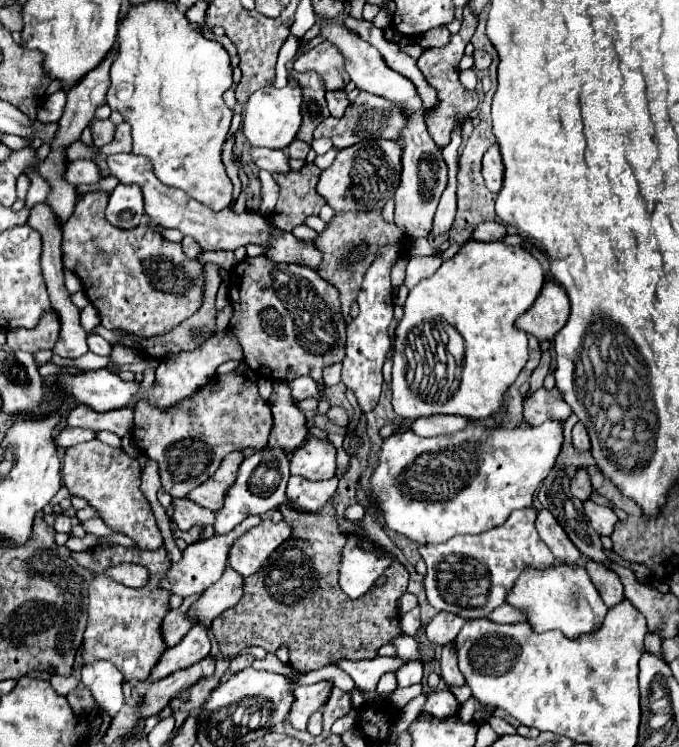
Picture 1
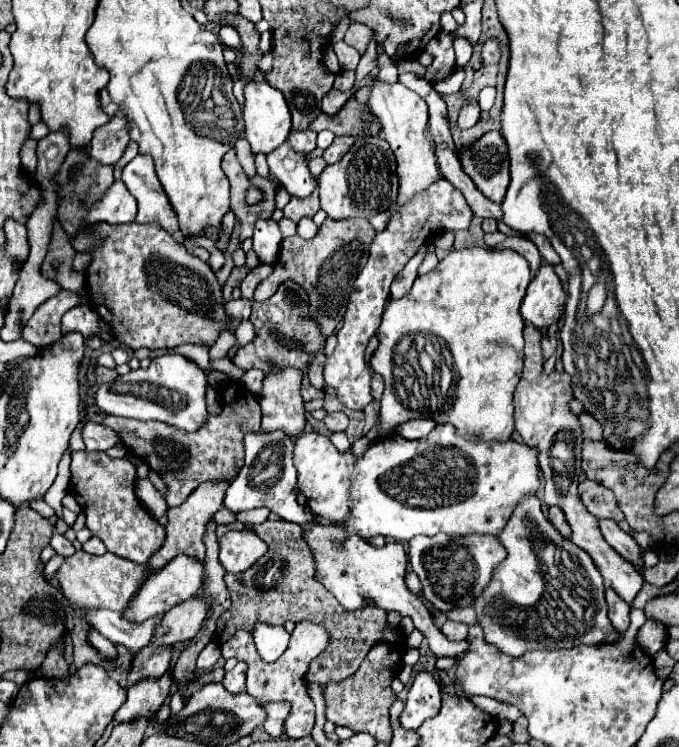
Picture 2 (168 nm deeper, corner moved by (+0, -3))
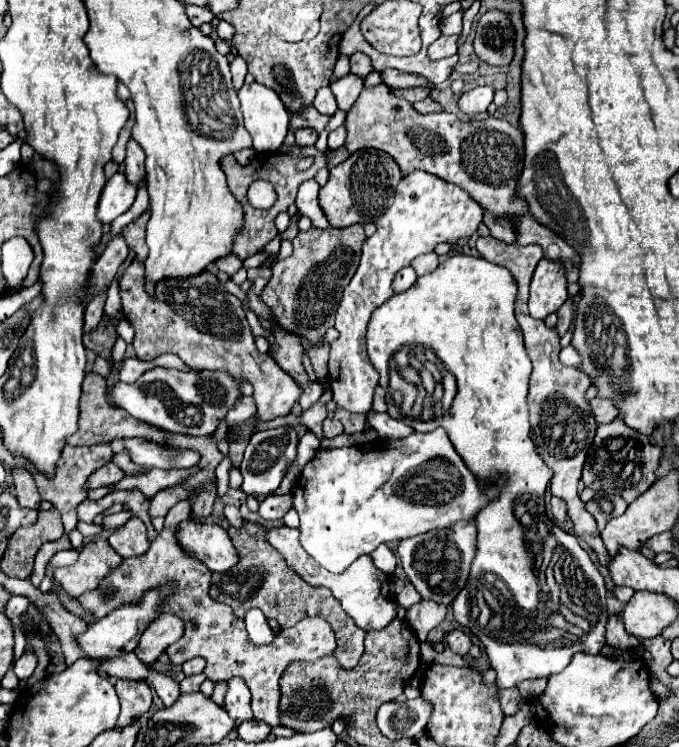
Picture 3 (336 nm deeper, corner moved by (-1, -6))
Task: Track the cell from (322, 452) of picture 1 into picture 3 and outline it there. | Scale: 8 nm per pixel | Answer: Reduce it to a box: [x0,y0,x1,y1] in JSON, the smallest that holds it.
[292,428,496,574]

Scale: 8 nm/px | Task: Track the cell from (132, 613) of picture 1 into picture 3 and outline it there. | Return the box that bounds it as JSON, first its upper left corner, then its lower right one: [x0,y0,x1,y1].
[54,536,122,596]

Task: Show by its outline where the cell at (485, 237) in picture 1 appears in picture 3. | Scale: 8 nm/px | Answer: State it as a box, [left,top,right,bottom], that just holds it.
[346,82,528,244]

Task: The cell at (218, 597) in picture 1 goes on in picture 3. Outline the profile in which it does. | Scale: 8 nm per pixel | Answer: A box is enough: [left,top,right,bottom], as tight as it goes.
[134,614,184,664]

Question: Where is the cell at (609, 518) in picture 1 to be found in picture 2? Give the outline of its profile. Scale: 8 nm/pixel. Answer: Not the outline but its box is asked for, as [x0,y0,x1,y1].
[599,519,641,569]

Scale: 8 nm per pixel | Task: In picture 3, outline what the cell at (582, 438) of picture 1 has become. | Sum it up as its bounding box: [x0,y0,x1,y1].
[590,398,618,424]

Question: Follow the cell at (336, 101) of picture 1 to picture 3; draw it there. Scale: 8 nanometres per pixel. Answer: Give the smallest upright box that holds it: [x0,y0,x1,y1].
[314,86,338,116]

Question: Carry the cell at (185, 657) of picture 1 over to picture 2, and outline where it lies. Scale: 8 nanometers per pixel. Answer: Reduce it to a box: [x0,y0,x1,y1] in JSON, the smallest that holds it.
[115,669,173,721]

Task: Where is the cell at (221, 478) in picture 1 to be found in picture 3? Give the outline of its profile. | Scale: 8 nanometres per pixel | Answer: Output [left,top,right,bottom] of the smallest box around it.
[76,500,336,726]

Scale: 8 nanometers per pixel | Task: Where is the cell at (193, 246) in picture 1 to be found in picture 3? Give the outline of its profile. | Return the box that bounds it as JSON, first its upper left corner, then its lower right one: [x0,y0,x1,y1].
[214,254,242,276]

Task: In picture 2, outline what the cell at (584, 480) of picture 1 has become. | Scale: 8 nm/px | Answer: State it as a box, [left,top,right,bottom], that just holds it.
[579,479,623,523]

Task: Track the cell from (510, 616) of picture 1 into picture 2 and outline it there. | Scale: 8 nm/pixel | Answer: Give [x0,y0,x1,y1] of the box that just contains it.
[447,607,477,625]

